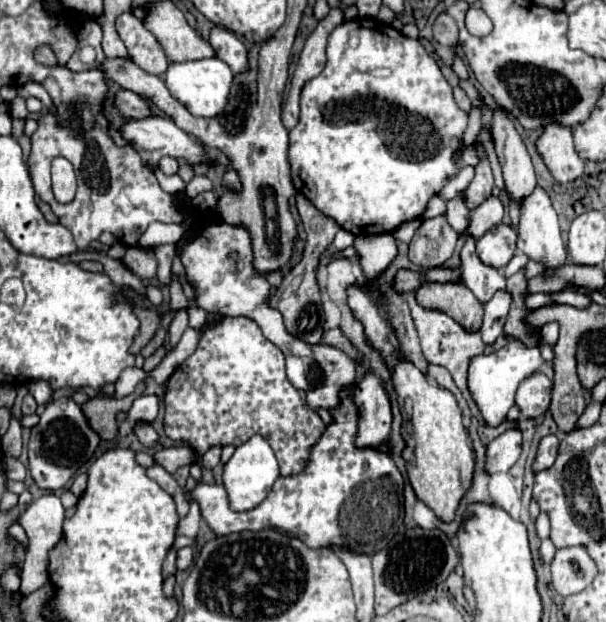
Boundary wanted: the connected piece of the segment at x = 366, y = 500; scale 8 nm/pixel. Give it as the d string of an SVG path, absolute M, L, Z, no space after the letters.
M352 387L340 391L340 405L328 409L334 417L310 451L306 467L288 477L278 477L268 497L250 511L232 511L224 485L198 483L188 499L196 499L208 527L216 537L238 531L276 529L300 539L310 549L348 549L374 555L390 543L404 525L404 477L390 449L358 447L358 409Z

